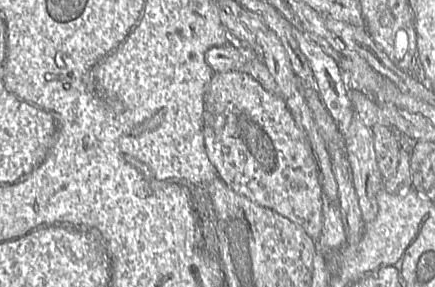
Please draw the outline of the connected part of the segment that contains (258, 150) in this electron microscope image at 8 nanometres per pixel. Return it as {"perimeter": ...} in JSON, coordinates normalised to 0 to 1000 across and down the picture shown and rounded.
{"perimeter":[[[563,251],[492,254],[469,328],[467,467],[478,551],[522,648],[584,707],[662,760],[722,836],[733,833],[743,798],[745,676],[724,557],[706,484],[644,331],[609,314]]]}

